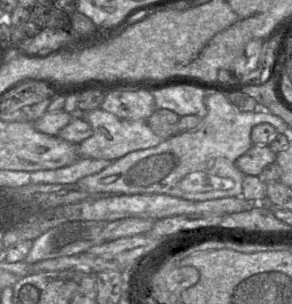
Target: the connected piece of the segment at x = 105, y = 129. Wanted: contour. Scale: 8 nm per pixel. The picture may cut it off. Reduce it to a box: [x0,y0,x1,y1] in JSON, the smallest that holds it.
[78,107,162,160]

